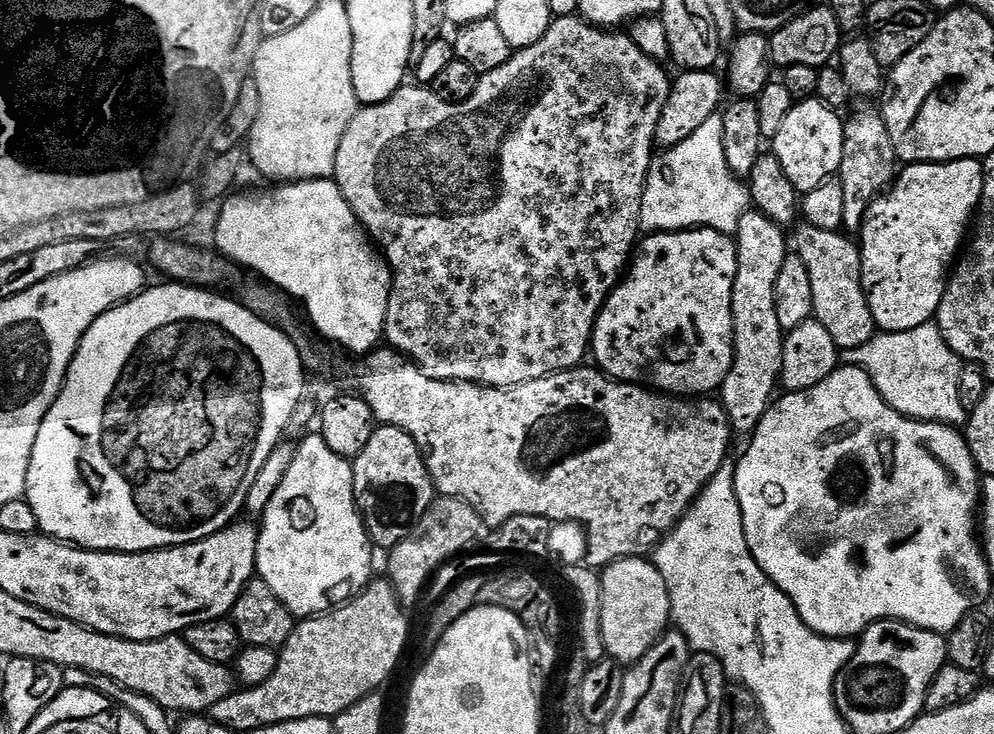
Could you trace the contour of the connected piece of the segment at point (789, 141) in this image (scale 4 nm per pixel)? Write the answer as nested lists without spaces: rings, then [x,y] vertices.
[[[809,98],[793,103],[778,134],[770,141],[770,148],[778,162],[782,162],[786,178],[790,178],[797,193],[803,194],[839,173],[843,141],[844,120],[841,113],[837,109],[828,108],[821,100]]]

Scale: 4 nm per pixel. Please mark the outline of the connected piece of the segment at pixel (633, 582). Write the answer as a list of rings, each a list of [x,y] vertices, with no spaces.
[[[627,556],[599,573],[600,633],[607,659],[621,666],[637,664],[664,635],[672,618],[666,578],[651,559]]]

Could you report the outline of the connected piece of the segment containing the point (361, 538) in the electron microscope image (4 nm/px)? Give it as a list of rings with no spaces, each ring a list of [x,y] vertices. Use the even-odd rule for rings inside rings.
[[[312,434],[312,436],[306,437],[301,444],[298,444],[294,462],[290,462],[290,470],[286,470],[286,478],[282,478],[282,486],[278,486],[278,490],[274,490],[274,498],[270,498],[270,506],[266,506],[262,523],[258,528],[260,537],[256,543],[256,570],[259,579],[264,580],[266,586],[270,586],[270,590],[274,590],[274,594],[278,594],[278,598],[286,606],[286,610],[292,612],[293,617],[311,618],[325,615],[333,611],[334,606],[343,606],[349,600],[359,596],[373,579],[372,552],[374,553],[374,545],[368,538],[368,532],[364,528],[364,520],[356,508],[352,465],[338,454],[334,454],[334,450],[330,450],[330,446],[326,446],[326,442],[318,434]]]

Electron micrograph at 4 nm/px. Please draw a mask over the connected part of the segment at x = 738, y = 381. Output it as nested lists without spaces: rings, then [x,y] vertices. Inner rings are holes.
[[[749,210],[738,222],[738,230],[734,233],[736,241],[736,277],[732,291],[732,365],[718,389],[718,399],[723,404],[728,421],[732,424],[733,433],[751,434],[755,432],[758,422],[768,413],[769,404],[773,403],[772,391],[778,388],[780,371],[782,370],[782,350],[786,329],[778,322],[778,306],[774,302],[774,282],[778,282],[778,273],[782,271],[782,262],[790,254],[790,240],[785,229],[761,212]]]

